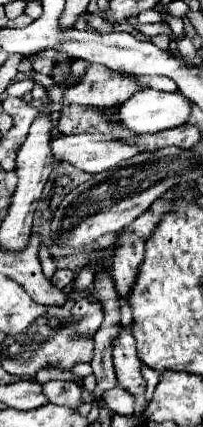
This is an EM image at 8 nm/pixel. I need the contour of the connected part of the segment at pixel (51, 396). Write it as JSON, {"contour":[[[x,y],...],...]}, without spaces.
{"contour":[[[49,381],[43,385],[45,395],[51,403],[57,405],[65,405],[71,409],[77,409],[83,405],[81,399],[81,387],[77,383],[69,383],[69,381]]]}

